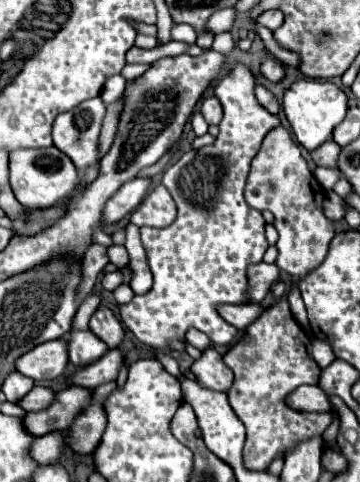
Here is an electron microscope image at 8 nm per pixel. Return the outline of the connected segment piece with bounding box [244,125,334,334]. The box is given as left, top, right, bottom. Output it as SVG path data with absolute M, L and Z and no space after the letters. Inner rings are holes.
M282 125L270 129L270 133L262 141L258 155L252 159L244 197L250 207L258 211L268 209L274 213L274 227L280 235L276 243L276 265L292 277L291 289L287 296L290 310L304 332L310 334L312 330L297 283L324 261L328 245L334 237L334 221L330 221L322 213L322 201L326 199L326 193L312 177L312 171L308 169L308 163L302 157L298 145L292 141L288 129L284 129Z

